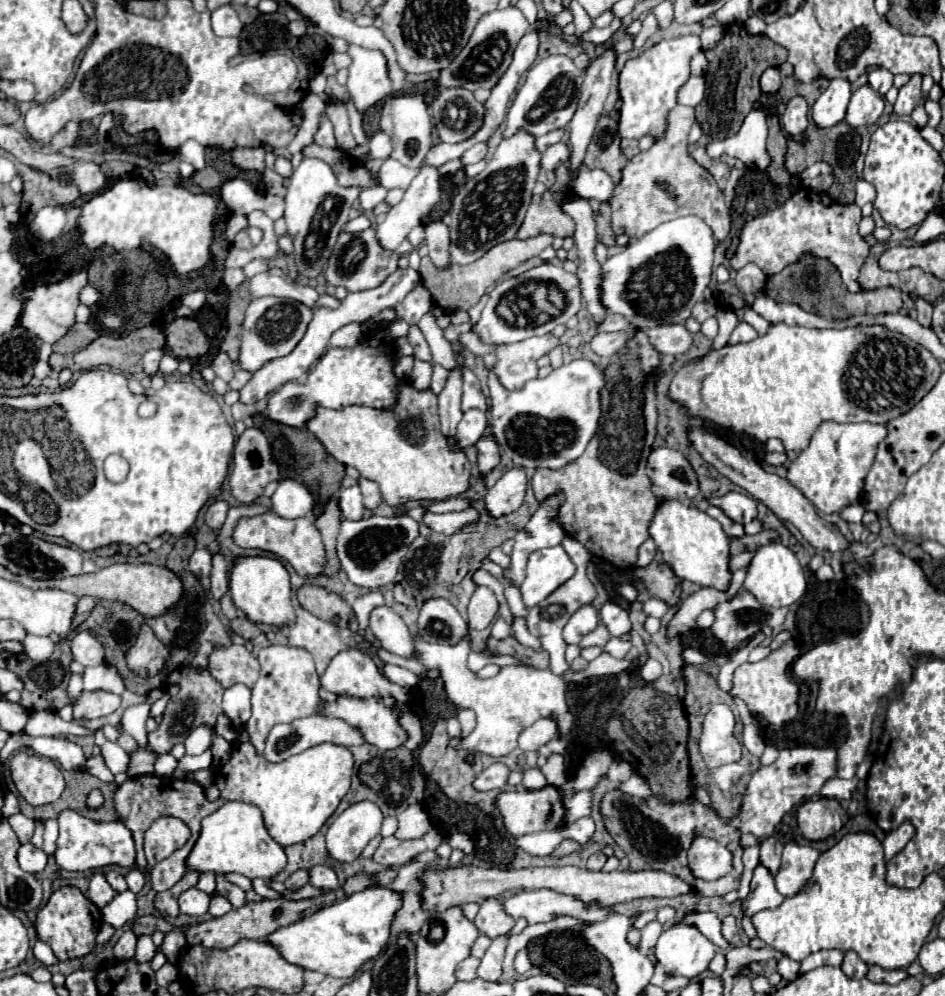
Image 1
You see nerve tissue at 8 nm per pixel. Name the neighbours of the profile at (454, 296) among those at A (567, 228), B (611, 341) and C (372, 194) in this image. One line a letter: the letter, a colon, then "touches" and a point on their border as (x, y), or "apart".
A: touches (535, 235)
B: apart
C: apart

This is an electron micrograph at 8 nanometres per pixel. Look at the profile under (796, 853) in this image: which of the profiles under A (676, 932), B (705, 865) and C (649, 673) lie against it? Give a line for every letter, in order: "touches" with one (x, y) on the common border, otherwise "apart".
A: apart
B: apart
C: apart

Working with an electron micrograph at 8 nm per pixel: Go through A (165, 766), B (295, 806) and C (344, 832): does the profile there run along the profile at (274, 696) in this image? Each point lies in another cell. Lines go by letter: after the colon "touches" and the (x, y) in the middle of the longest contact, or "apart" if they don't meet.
A: apart
B: touches (255, 748)
C: apart

